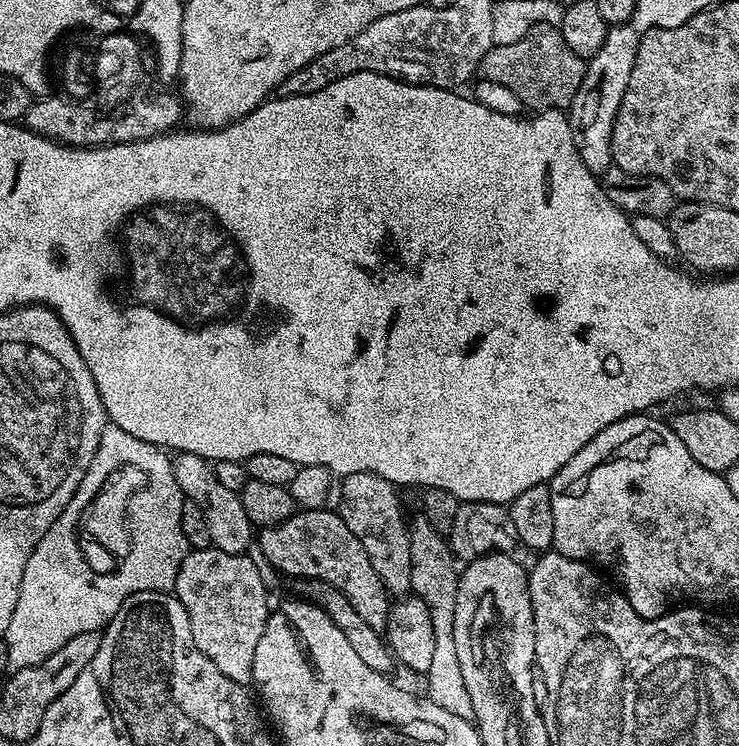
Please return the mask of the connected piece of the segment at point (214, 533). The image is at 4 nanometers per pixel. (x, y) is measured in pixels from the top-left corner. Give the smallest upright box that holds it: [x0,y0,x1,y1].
[172,453,254,554]

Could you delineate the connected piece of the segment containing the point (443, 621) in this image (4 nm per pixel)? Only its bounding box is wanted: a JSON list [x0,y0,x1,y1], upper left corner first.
[408,514,474,721]

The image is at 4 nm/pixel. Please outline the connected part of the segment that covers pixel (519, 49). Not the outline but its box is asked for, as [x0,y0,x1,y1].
[479,24,585,110]

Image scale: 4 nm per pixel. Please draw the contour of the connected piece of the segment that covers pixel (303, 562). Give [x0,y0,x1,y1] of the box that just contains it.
[258,507,390,630]

